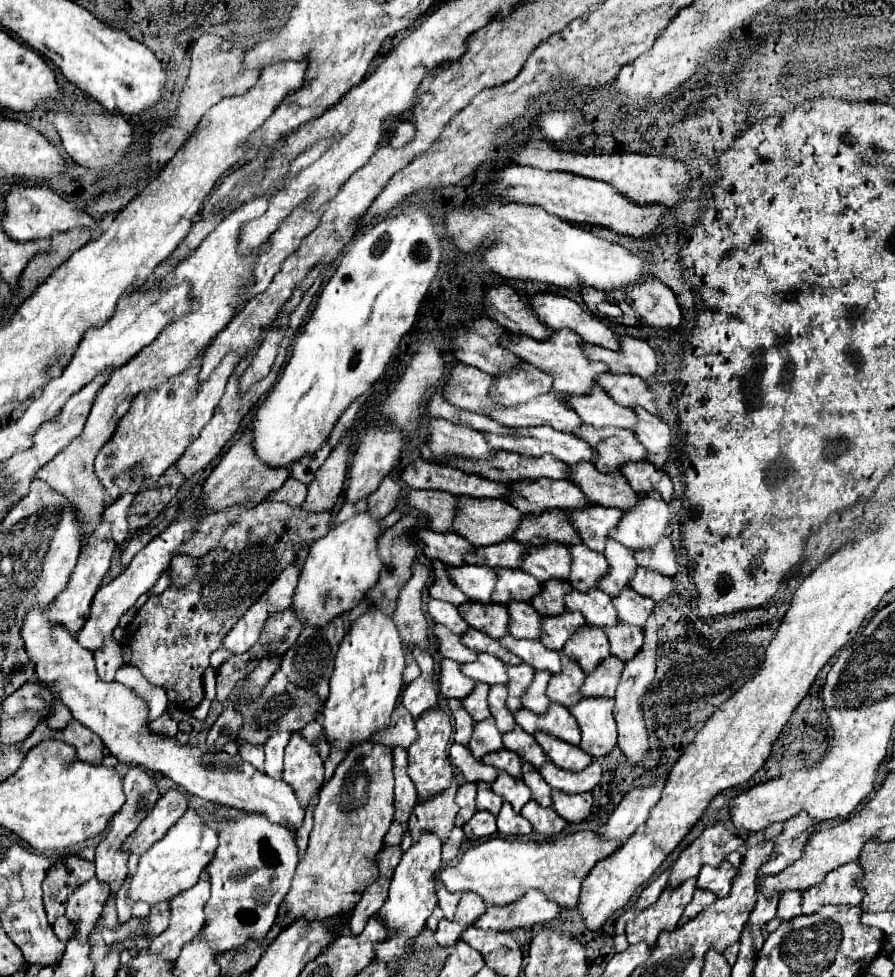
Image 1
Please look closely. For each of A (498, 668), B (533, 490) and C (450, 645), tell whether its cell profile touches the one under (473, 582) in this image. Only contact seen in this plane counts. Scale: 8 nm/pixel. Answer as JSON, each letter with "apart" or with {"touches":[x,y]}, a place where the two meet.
{"A":"apart","B":"apart","C":"apart"}

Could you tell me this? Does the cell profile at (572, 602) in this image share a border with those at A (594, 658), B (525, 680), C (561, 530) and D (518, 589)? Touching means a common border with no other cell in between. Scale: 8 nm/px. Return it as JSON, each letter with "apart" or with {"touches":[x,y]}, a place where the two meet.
{"A":{"touches":[594,627]},"B":"apart","C":"apart","D":"apart"}

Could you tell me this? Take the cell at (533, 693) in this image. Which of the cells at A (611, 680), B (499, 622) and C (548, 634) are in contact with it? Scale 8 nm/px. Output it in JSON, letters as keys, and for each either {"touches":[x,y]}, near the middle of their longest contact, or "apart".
{"A":"apart","B":"apart","C":"apart"}

